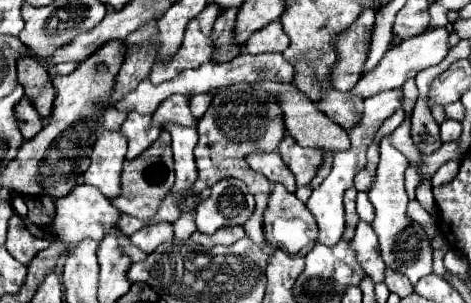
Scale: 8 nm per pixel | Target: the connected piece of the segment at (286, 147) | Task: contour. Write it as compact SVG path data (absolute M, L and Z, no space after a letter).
M285 137L279 145L279 155L283 157L283 163L291 169L295 175L297 187L309 185L311 179L317 175L317 169L323 165L323 153L319 149L301 147L293 137Z

